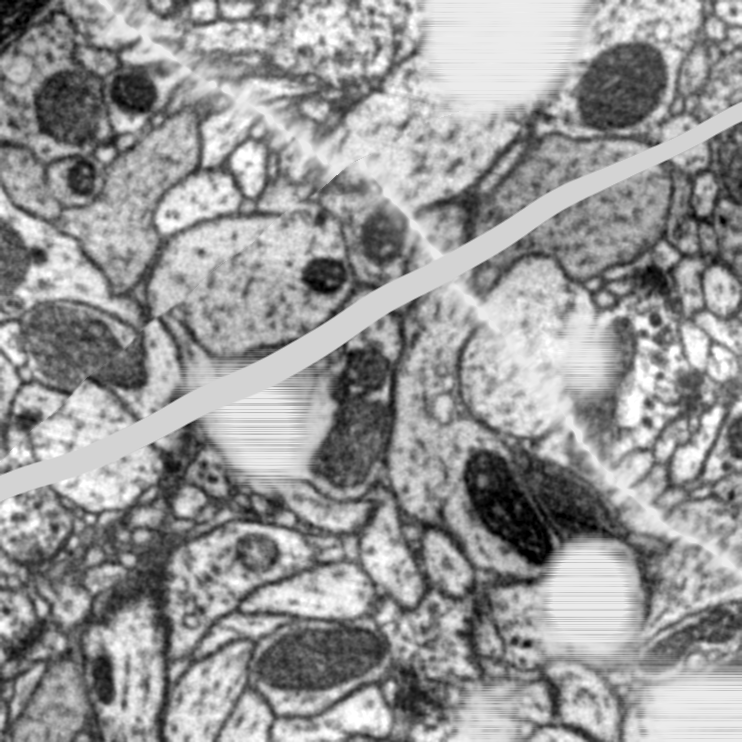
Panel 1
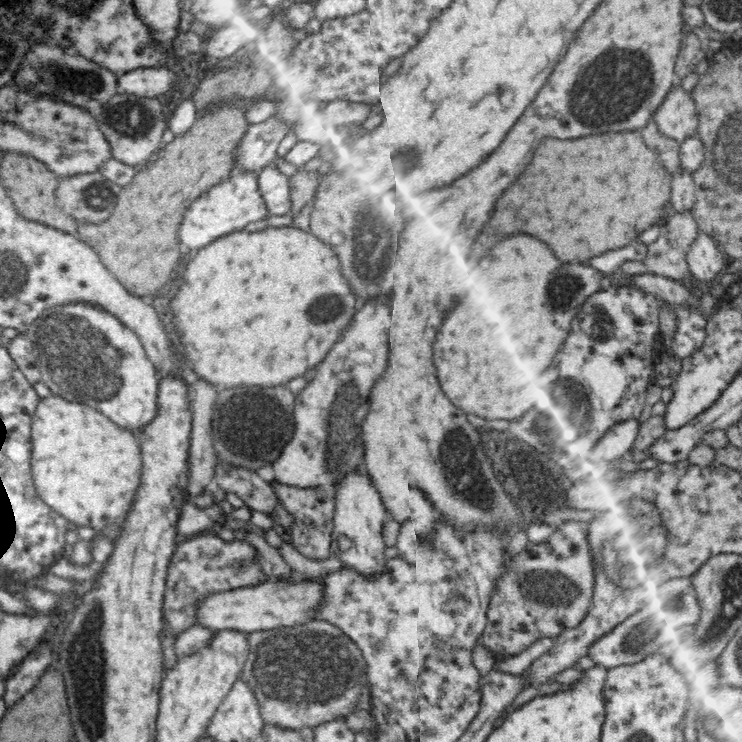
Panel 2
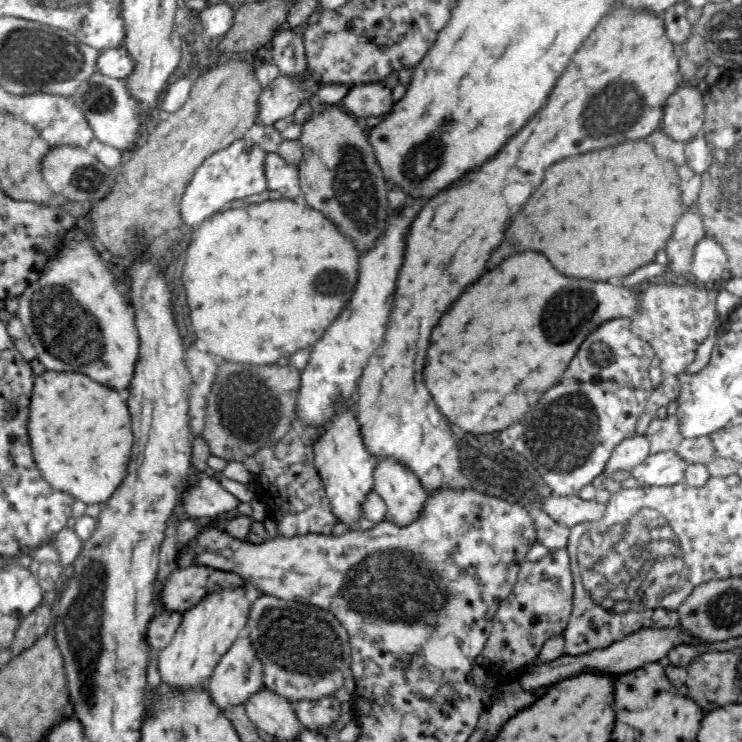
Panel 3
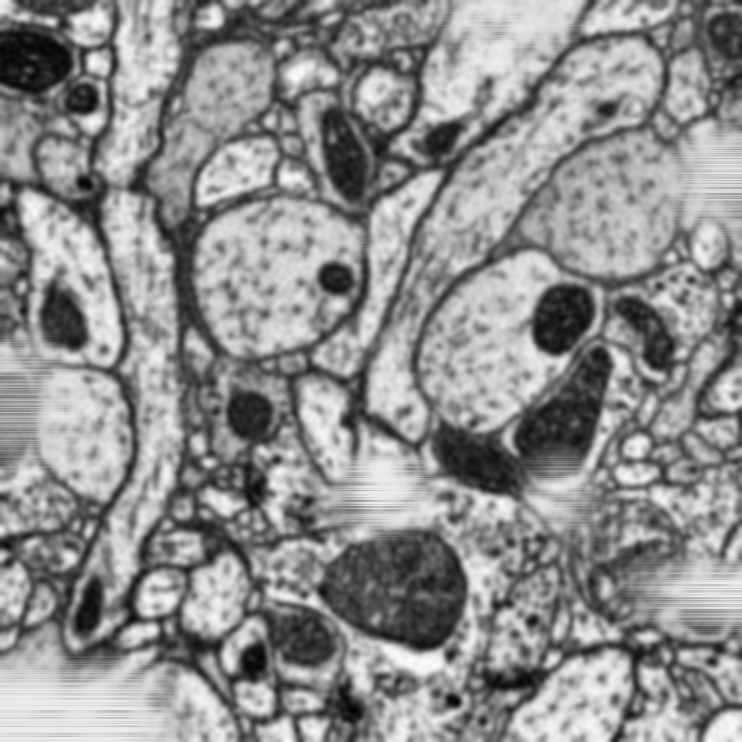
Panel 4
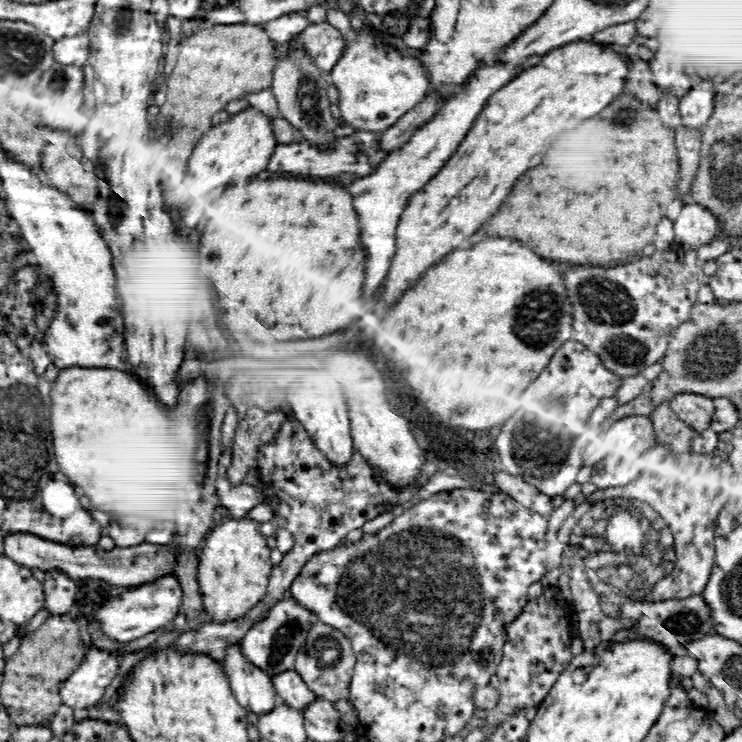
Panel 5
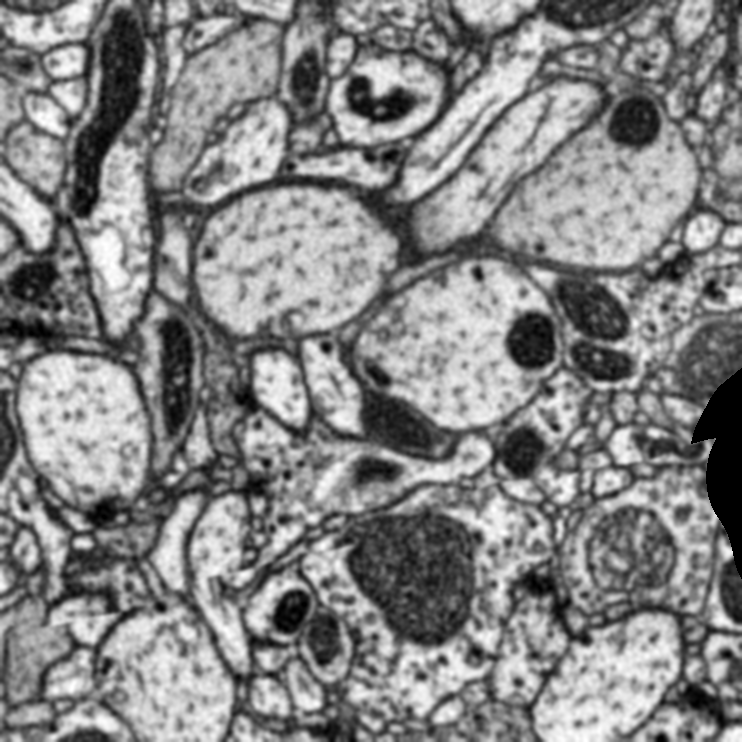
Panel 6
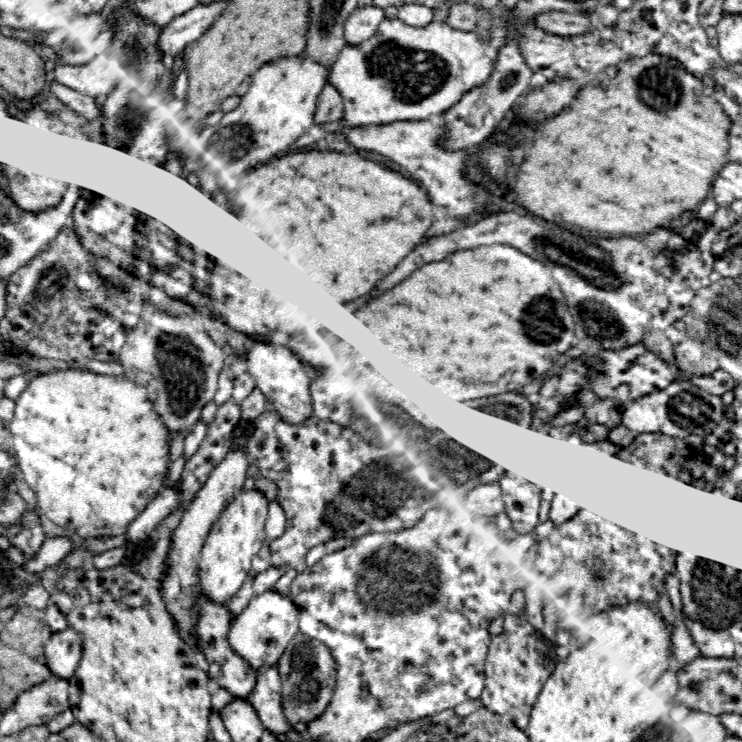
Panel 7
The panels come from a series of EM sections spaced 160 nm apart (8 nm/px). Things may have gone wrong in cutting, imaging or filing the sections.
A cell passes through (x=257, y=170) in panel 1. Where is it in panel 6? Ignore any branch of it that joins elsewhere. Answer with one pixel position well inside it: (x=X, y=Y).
(x=377, y=169)

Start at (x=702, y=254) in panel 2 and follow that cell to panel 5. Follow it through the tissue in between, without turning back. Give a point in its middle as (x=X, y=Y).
(x=696, y=225)

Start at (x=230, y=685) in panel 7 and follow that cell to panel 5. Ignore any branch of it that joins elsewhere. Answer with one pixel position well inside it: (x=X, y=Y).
(x=288, y=687)

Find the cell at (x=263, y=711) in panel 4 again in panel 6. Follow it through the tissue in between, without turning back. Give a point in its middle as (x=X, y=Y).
(x=169, y=557)

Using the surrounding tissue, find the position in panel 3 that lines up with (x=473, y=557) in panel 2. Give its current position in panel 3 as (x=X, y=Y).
(x=471, y=568)

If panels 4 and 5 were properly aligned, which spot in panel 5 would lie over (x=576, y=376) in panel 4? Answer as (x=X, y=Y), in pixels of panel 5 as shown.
(x=560, y=366)

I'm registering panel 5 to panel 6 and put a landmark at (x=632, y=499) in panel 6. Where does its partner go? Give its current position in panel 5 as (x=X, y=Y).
(x=619, y=499)

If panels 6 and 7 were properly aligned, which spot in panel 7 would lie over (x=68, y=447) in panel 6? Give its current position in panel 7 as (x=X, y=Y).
(x=73, y=472)

